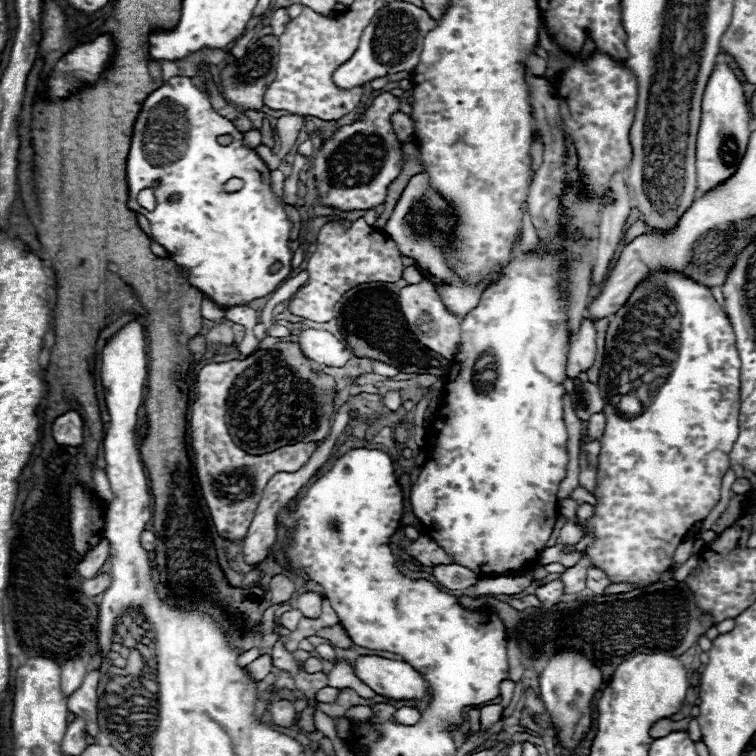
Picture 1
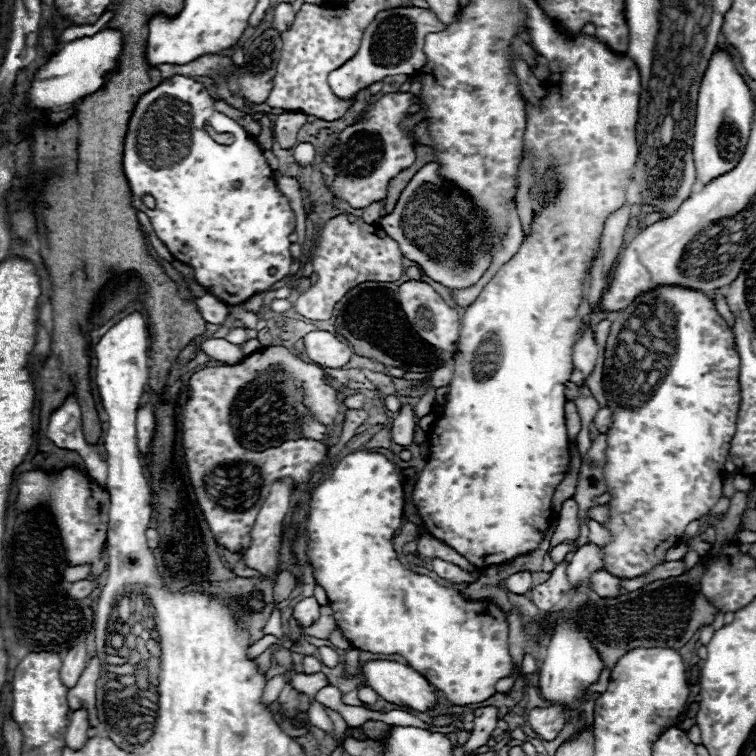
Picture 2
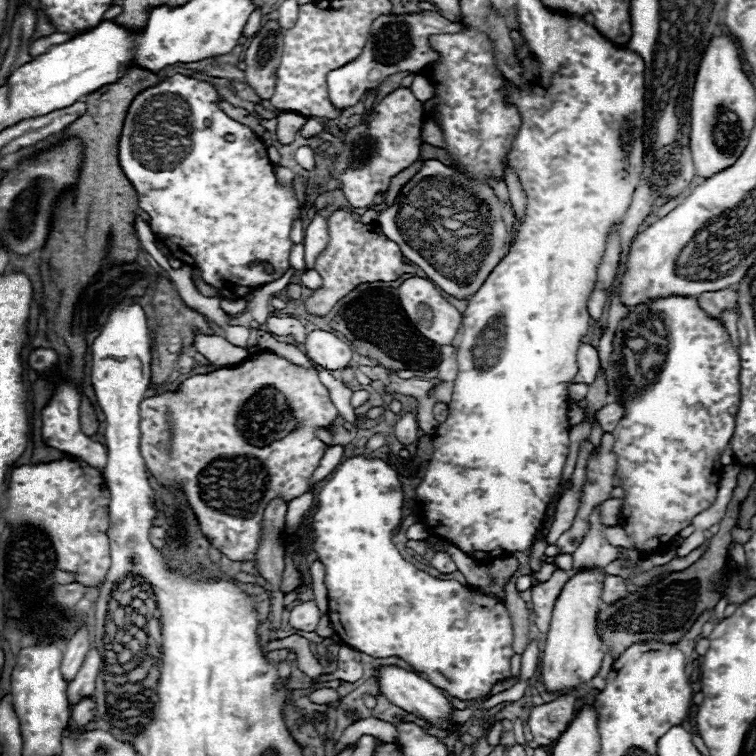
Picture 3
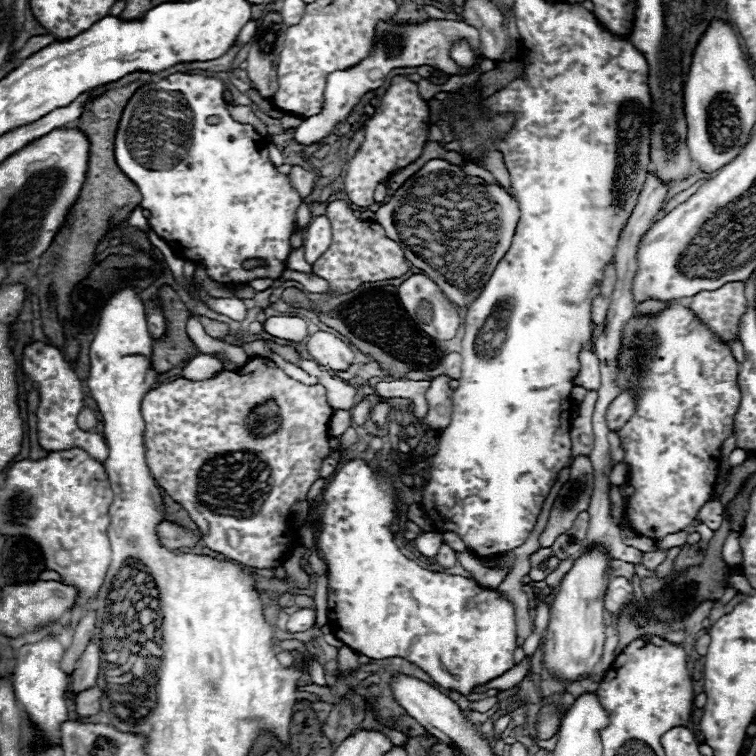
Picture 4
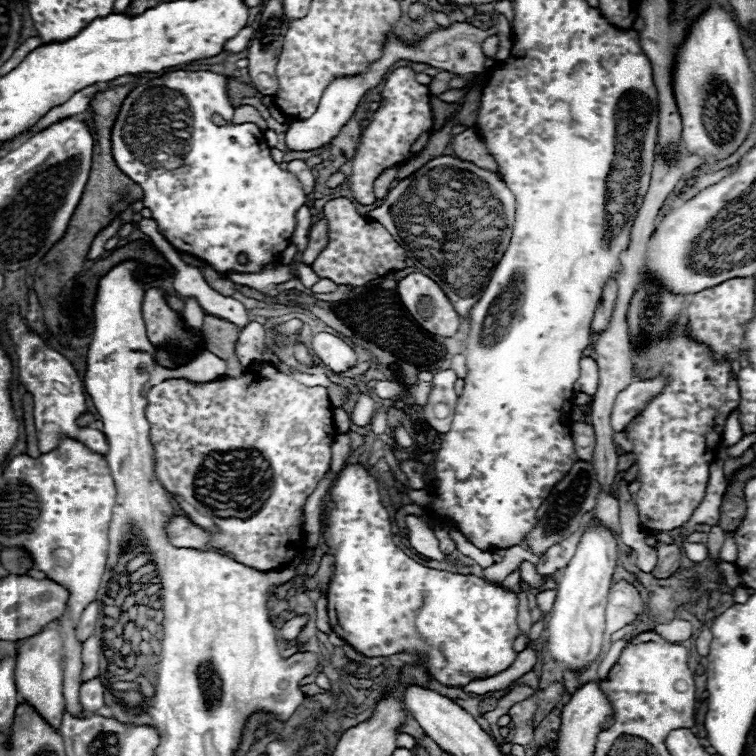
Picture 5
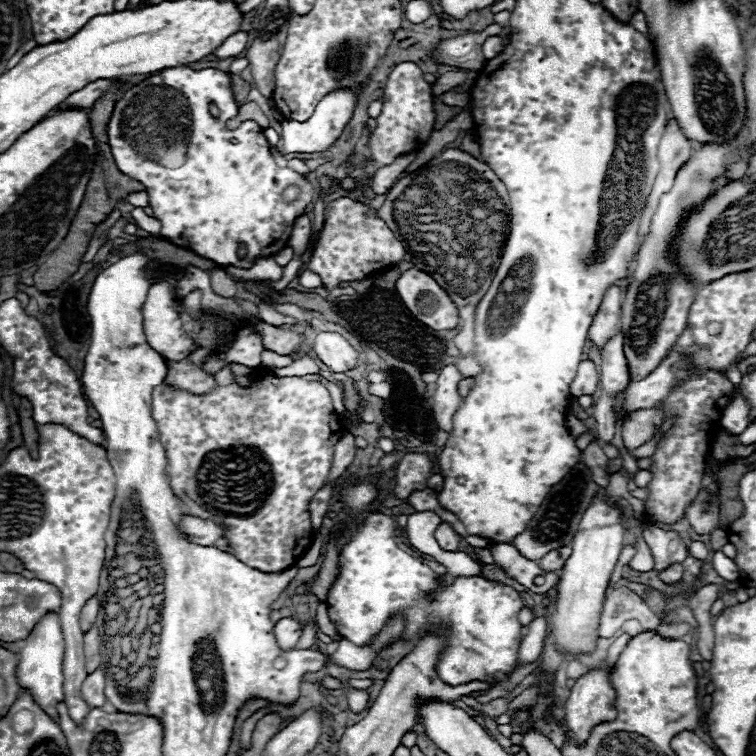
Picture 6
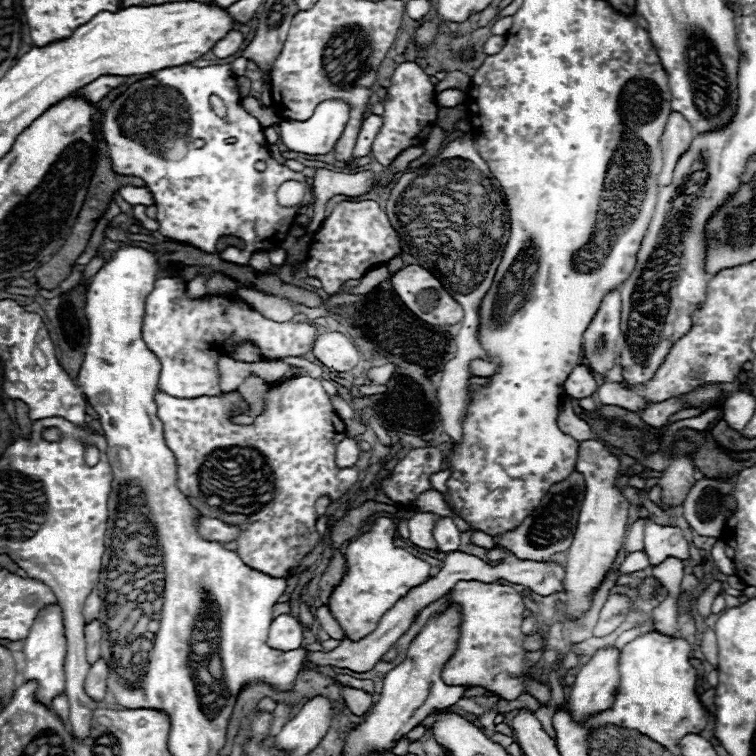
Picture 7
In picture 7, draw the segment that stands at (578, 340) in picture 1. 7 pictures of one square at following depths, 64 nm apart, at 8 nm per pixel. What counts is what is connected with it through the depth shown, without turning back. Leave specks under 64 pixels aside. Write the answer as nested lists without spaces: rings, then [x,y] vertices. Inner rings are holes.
[[[576,366],[570,372],[570,378],[566,380],[566,394],[576,400],[592,396],[596,392],[596,388],[598,388],[598,382],[588,366]]]

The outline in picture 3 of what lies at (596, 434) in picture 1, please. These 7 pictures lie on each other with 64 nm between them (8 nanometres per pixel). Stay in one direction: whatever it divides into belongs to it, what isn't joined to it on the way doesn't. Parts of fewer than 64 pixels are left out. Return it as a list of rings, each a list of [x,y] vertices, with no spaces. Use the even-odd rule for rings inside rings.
[[[610,402],[610,404],[606,404],[604,408],[600,408],[598,412],[596,412],[596,418],[598,418],[598,422],[602,424],[602,428],[604,428],[604,432],[612,432],[614,430],[614,426],[622,420],[622,414],[624,414],[626,410],[624,410],[624,406],[622,406],[622,402]]]

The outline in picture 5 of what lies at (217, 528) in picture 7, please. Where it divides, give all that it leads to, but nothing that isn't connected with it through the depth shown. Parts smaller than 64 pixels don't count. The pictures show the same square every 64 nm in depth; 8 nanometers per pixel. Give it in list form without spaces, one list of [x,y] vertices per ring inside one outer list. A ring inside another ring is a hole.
[[[176,516],[168,524],[168,536],[174,546],[186,548],[208,548],[210,542],[210,534],[186,516]]]

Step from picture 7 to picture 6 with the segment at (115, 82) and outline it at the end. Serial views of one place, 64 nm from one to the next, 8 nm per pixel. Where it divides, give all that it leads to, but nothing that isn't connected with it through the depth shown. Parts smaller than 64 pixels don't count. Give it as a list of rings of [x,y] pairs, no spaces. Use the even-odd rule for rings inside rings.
[[[102,78],[102,80],[96,80],[96,82],[90,82],[88,86],[84,86],[82,90],[70,94],[62,104],[60,108],[66,108],[66,106],[80,106],[80,108],[90,108],[102,94],[106,94],[110,90],[110,84],[116,82],[116,80],[110,80],[110,78]]]

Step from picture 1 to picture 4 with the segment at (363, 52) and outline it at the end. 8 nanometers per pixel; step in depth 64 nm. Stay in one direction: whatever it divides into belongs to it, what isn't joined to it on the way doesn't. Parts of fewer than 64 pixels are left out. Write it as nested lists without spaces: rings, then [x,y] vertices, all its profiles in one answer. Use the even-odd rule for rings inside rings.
[[[428,20],[428,24],[424,26],[390,26],[386,22],[382,22],[378,26],[378,34],[376,34],[376,46],[374,52],[364,58],[358,66],[350,68],[350,70],[340,70],[340,72],[332,72],[328,76],[328,84],[324,90],[324,106],[318,114],[304,118],[302,124],[298,128],[294,128],[292,138],[302,144],[302,146],[310,146],[310,144],[318,144],[322,142],[326,136],[332,134],[334,126],[342,120],[348,118],[348,114],[354,110],[354,106],[360,102],[360,98],[368,92],[368,90],[376,90],[384,84],[384,78],[390,74],[390,70],[394,68],[402,68],[402,66],[432,66],[436,70],[442,70],[446,74],[460,74],[462,68],[450,58],[450,50],[454,46],[454,42],[466,40],[470,44],[470,48],[474,50],[474,54],[480,54],[480,34],[478,30],[474,30],[474,26],[466,24],[466,22],[458,22],[458,20]]]

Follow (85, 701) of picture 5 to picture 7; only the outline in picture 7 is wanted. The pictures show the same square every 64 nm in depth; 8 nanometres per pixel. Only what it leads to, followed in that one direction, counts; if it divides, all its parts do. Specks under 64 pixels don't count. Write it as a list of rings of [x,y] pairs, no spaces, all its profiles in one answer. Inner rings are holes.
[[[100,658],[98,662],[94,662],[88,670],[88,676],[86,676],[86,692],[90,698],[94,698],[96,702],[104,700],[104,694],[106,694],[106,678],[110,674],[110,666],[104,658]]]

